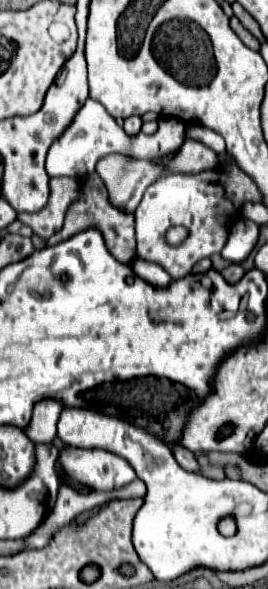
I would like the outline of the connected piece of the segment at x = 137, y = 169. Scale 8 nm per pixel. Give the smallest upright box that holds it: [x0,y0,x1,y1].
[95,155,165,213]

